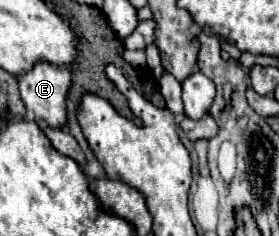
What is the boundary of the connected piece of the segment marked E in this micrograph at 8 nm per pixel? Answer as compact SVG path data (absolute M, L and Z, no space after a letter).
M38 63L32 71L18 77L22 101L36 121L48 127L66 127L66 97L70 91L70 73L50 63Z

